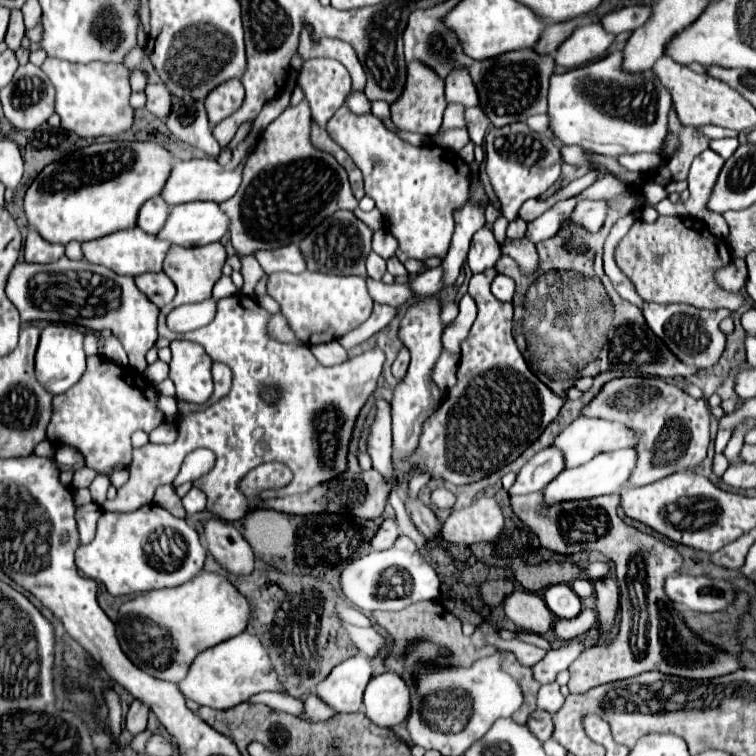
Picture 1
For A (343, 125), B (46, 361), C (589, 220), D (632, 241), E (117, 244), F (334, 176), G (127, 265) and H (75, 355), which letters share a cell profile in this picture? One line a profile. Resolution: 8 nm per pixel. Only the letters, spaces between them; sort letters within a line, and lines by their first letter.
A
B H
C
D
E G
F

